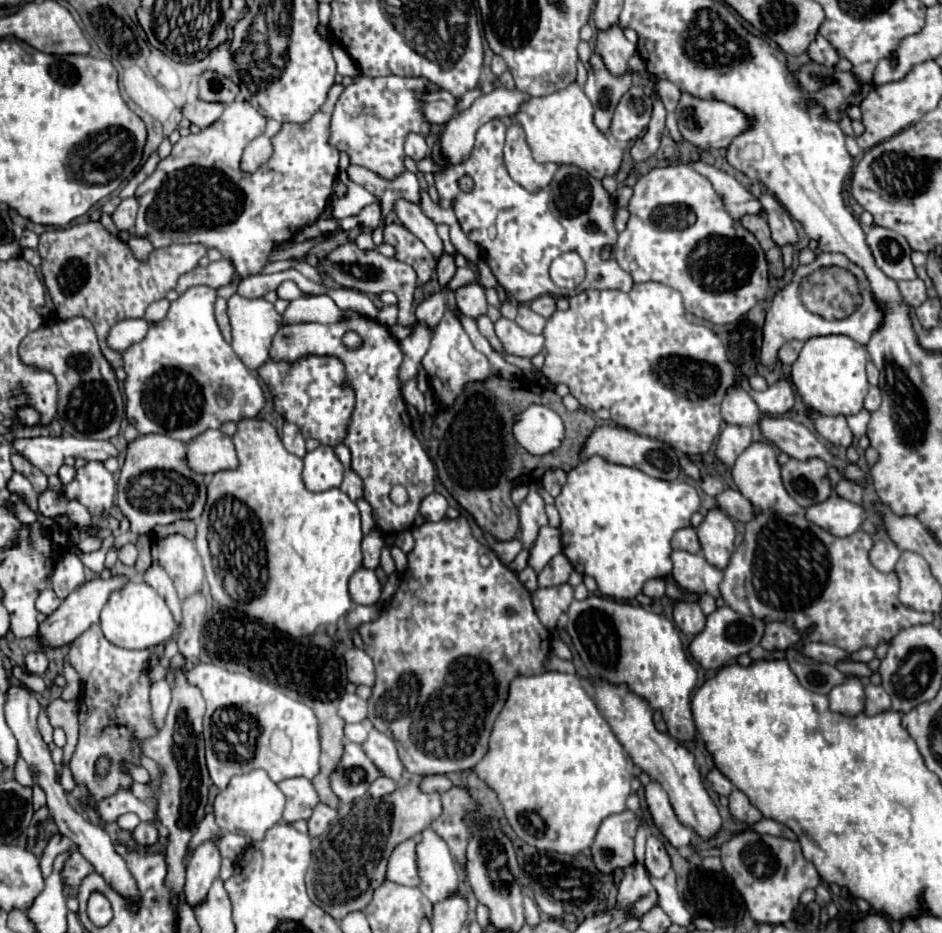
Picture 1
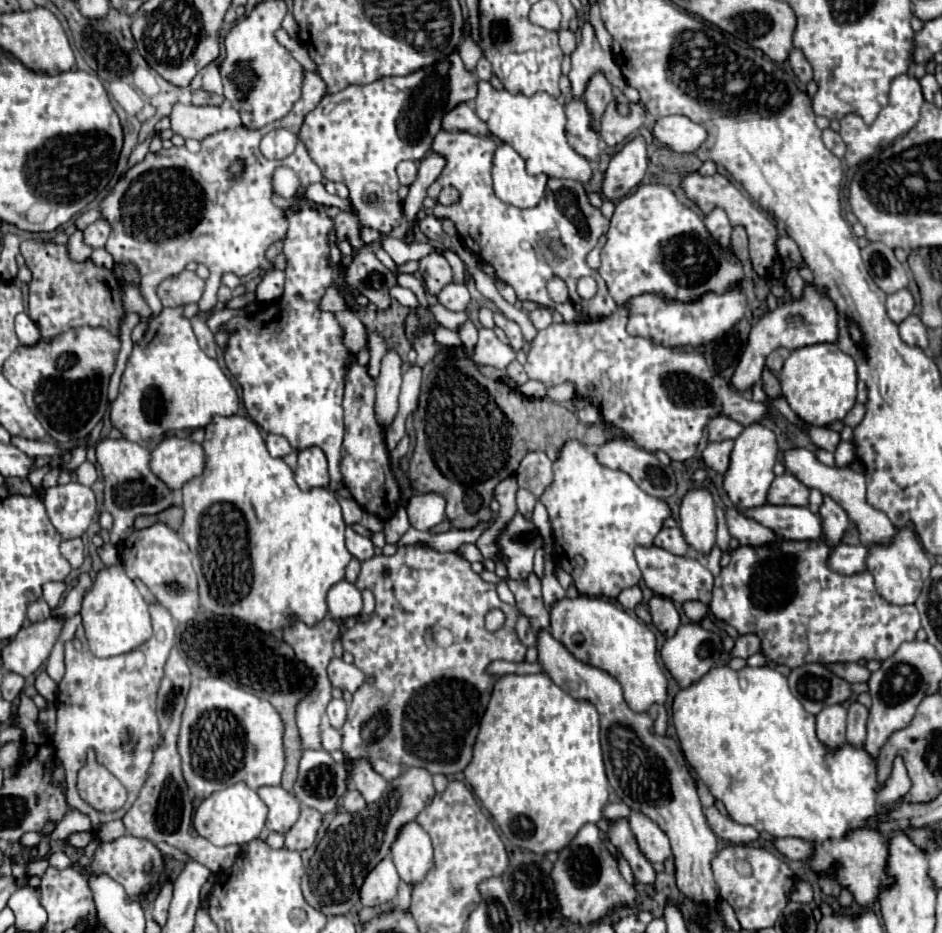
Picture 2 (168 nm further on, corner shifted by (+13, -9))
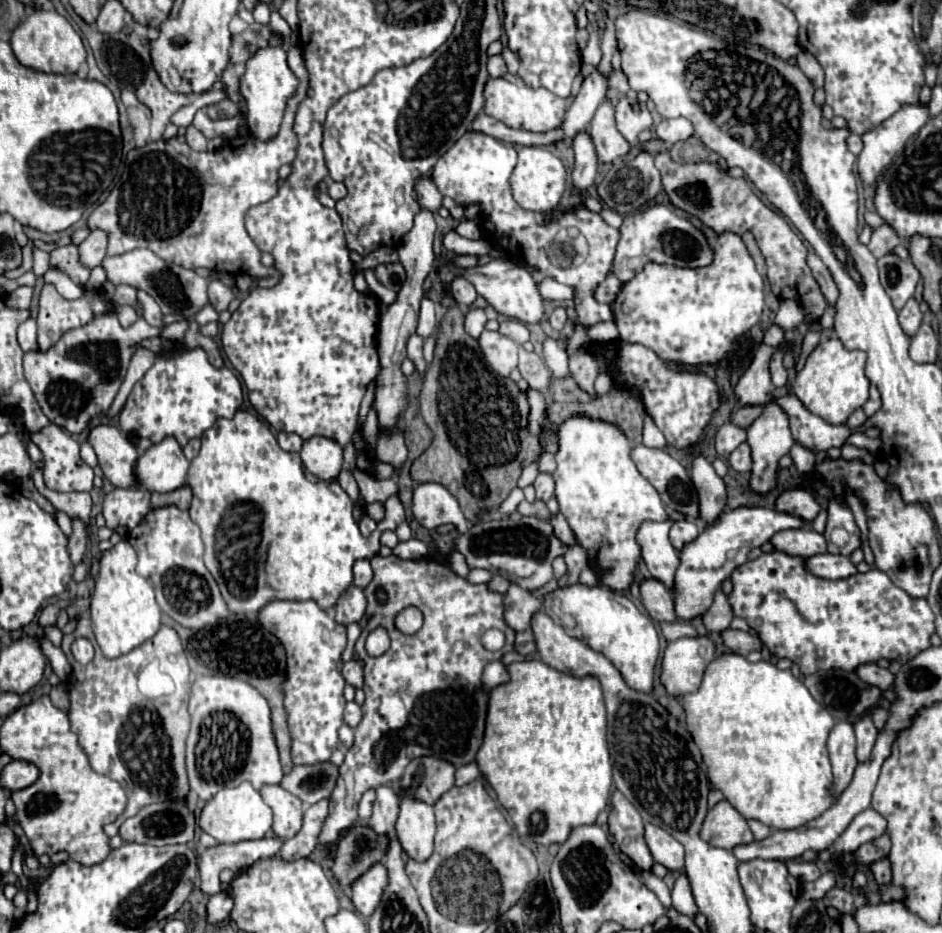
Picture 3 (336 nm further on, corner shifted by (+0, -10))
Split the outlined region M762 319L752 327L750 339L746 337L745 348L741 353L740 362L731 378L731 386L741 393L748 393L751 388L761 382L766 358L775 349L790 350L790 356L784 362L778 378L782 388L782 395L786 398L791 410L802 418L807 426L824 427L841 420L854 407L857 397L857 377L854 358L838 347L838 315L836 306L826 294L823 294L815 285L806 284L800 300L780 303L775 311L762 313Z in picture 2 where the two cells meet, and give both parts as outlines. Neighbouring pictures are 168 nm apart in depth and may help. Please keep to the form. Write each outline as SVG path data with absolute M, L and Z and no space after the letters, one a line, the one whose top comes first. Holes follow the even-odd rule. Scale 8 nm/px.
M806 284L800 300L780 303L775 311L762 313L762 319L752 327L750 339L746 337L745 348L741 353L740 362L731 378L731 386L741 393L748 393L751 388L761 382L766 358L775 349L784 348L790 352L817 345L817 343L837 343L838 315L836 306L826 294L823 294L815 285Z
M817 343L790 352L778 378L783 397L807 426L828 426L843 419L857 403L859 378L854 358L842 351L837 343Z

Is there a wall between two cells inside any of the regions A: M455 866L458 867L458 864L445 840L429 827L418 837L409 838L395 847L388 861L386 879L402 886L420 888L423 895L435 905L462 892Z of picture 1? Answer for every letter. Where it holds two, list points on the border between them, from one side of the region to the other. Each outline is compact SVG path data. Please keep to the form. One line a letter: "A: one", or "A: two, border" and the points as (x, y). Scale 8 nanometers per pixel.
A: two, border (418, 837), (415, 848), (419, 877), (418, 887)

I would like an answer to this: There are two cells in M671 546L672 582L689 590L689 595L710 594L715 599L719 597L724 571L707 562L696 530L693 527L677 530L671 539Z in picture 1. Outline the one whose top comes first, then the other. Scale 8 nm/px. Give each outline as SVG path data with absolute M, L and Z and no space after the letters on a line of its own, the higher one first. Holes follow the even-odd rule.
M693 527L677 530L671 539L671 546L673 550L683 550L684 552L690 552L690 554L702 553L696 530Z
M673 550L671 560L672 582L689 590L689 595L710 594L715 599L720 596L719 585L723 581L724 571L711 566L702 553Z

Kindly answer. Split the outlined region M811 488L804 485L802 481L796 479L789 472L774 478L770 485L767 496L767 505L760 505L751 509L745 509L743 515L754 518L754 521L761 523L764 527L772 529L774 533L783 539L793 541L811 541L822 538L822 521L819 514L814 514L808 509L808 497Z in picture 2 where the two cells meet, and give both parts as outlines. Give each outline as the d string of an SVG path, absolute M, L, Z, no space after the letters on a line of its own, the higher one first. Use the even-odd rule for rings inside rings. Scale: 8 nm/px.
M789 472L774 478L768 491L767 504L806 507L811 488Z
M760 505L745 509L743 515L754 518L764 527L772 529L783 539L793 541L811 541L822 538L822 521L819 514L814 514L808 506Z

